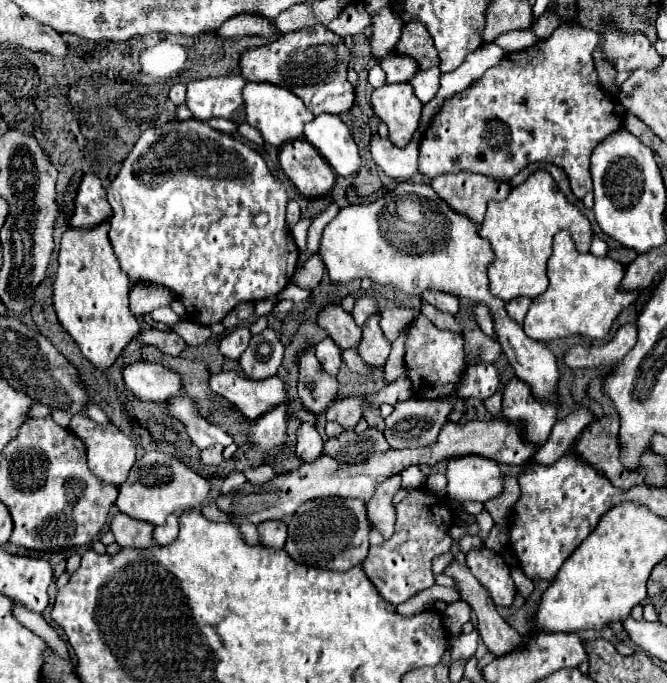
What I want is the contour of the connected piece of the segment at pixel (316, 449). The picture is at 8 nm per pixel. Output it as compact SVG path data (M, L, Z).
M302 423L298 427L298 443L296 443L296 455L306 461L306 463L312 463L316 461L320 455L322 455L322 437L318 433L318 429L312 425L312 423Z

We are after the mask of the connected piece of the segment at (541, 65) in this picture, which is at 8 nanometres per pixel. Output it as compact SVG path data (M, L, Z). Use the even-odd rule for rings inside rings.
M560 25L548 39L540 39L536 45L508 53L502 61L468 85L464 91L446 99L440 111L420 139L418 171L426 177L442 173L476 171L496 181L510 181L520 169L530 163L546 161L560 167L572 181L572 193L582 199L592 191L590 177L590 153L608 135L616 133L624 125L624 107L612 99L598 83L592 53L598 45L598 35L592 29L580 25Z

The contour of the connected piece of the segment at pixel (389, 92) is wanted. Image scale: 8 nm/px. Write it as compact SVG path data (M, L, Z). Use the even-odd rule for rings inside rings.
M408 83L384 85L372 93L374 113L388 125L388 137L396 147L406 147L418 127L422 103Z

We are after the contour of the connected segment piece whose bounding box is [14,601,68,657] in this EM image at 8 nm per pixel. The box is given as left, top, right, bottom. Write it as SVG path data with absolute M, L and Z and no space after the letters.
M14 601L14 615L16 615L16 619L18 619L20 623L24 623L32 633L36 633L36 635L40 635L44 641L48 641L54 651L58 651L60 655L68 657L68 651L66 651L64 641L62 641L62 639L58 637L58 633L42 619L42 615L26 609L26 607L24 607L22 603L18 603L18 601Z

